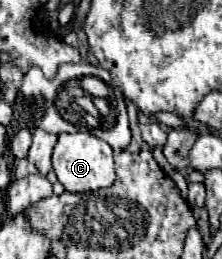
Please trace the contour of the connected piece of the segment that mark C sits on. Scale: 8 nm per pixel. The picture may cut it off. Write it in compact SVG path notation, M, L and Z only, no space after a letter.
M87 132L59 134L59 142L53 148L53 170L67 192L95 192L111 186L115 180L111 146Z

